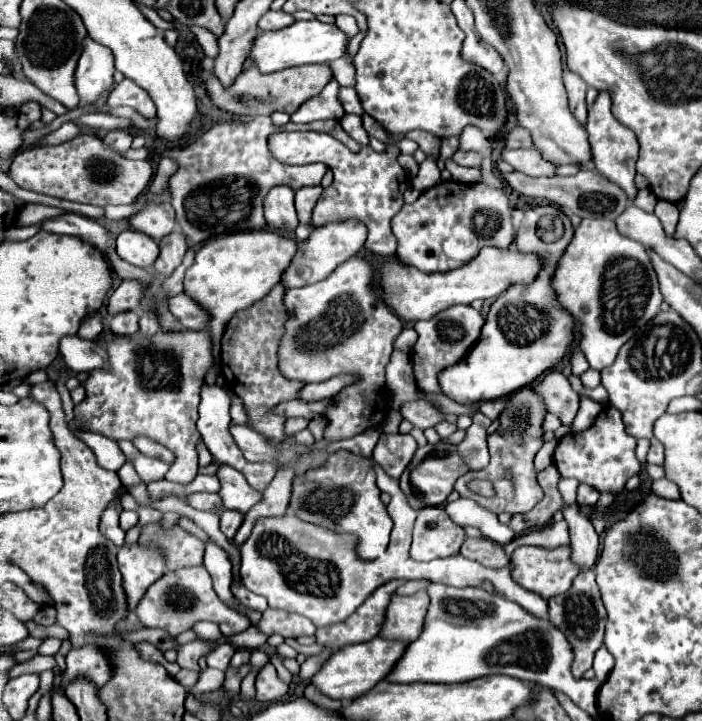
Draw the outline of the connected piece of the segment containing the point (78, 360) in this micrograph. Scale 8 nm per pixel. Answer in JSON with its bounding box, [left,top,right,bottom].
[59,335,107,373]

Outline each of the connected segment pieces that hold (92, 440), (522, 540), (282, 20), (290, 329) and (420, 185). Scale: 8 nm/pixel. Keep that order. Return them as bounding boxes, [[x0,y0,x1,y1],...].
[[73,431,125,471],[505,521,569,555],[257,11,295,31],[279,257,403,439],[413,156,441,191]]

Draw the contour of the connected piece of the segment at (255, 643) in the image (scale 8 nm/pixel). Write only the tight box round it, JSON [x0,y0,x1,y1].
[227,625,269,649]

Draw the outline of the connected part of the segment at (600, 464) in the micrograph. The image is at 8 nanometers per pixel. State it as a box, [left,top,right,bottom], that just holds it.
[553,405,641,495]

